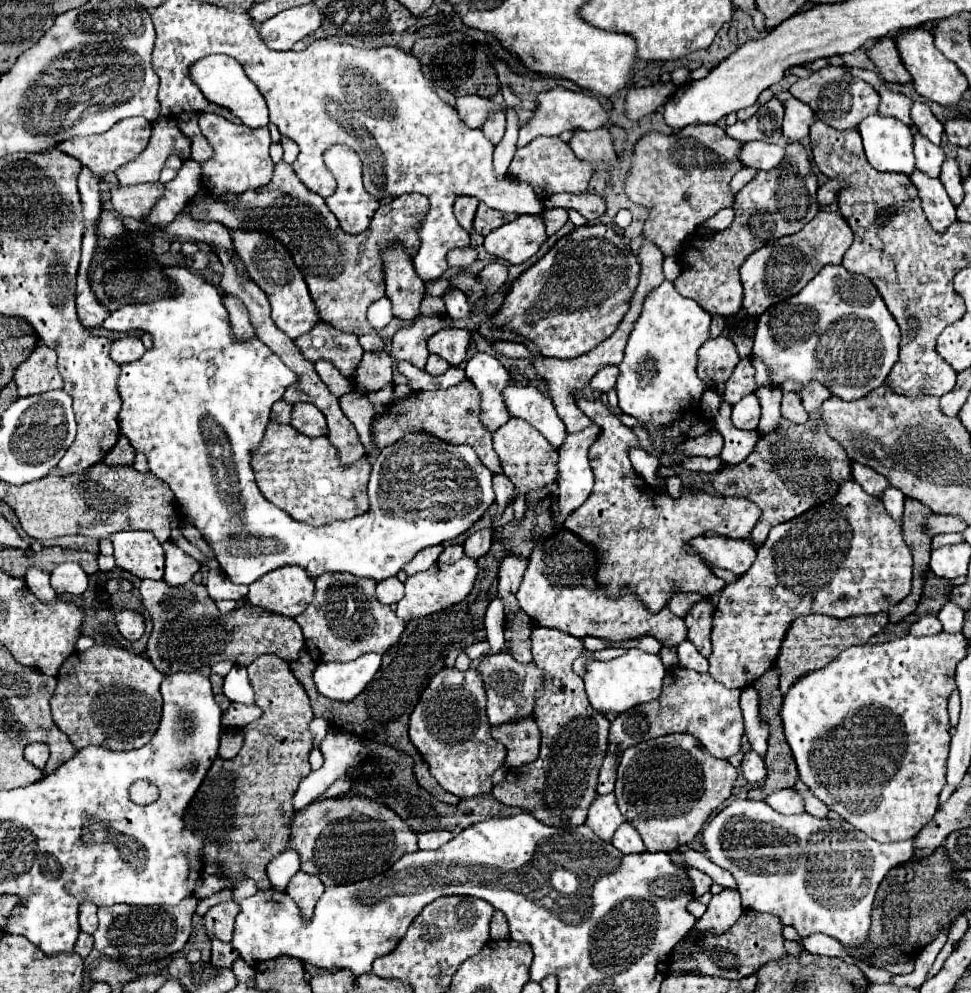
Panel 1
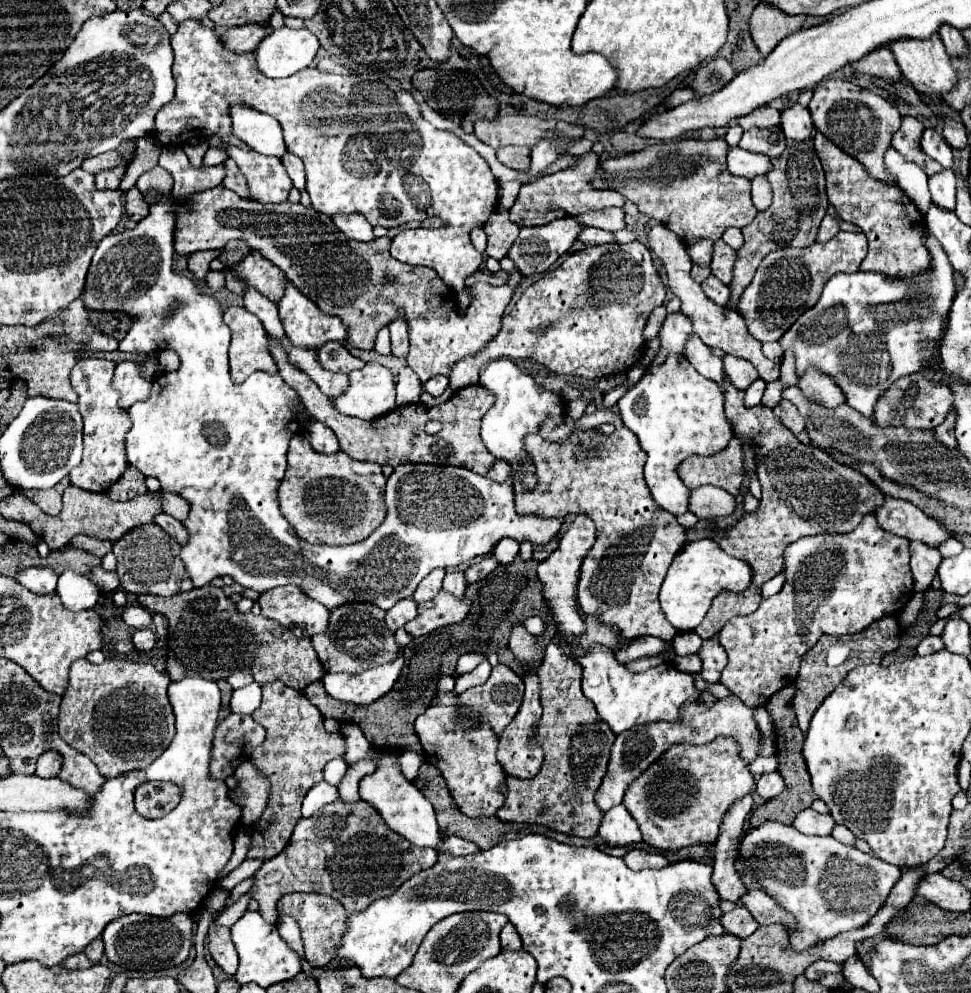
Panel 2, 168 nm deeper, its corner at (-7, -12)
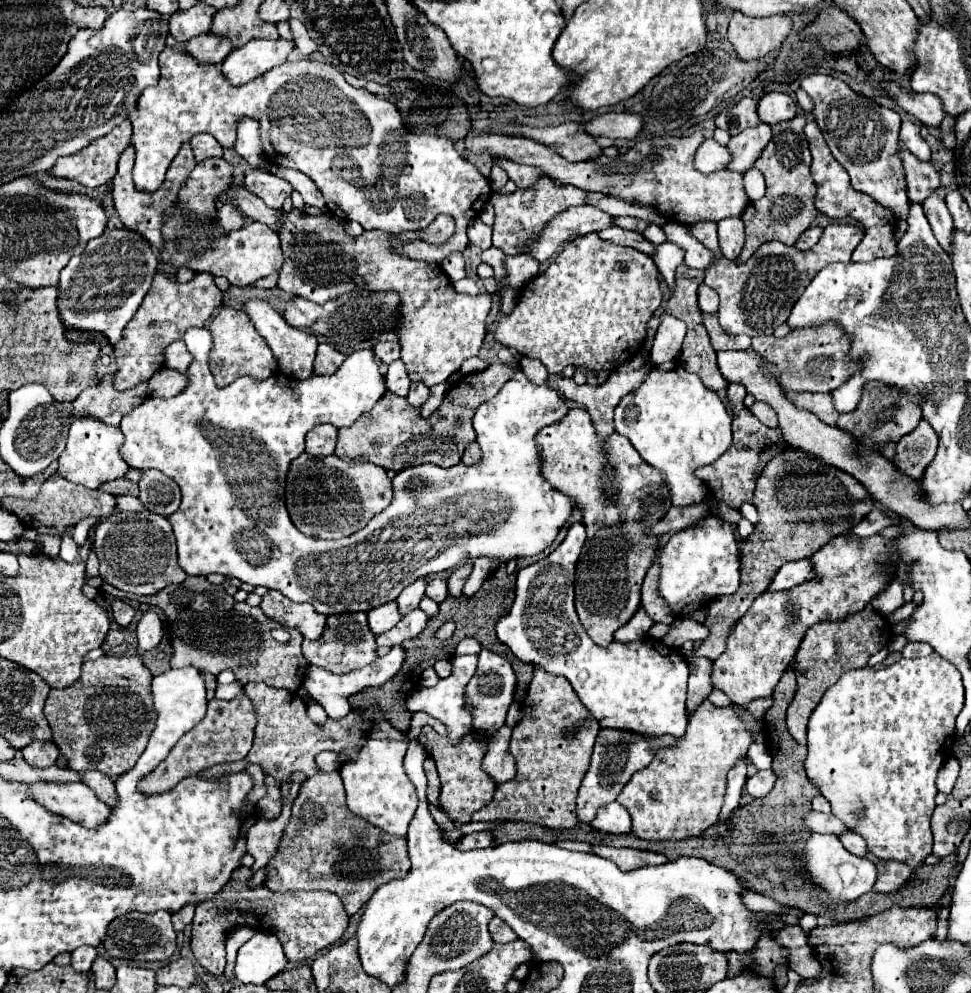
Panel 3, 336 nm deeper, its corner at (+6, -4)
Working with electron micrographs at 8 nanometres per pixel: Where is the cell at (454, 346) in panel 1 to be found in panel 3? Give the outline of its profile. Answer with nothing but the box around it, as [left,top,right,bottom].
[494,234,660,374]

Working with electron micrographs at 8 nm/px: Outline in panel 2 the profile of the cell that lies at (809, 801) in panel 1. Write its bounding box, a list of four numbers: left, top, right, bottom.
[833,824,857,846]

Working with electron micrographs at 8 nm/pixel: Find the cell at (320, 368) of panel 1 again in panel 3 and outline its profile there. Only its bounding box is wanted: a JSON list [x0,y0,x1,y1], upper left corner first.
[244,298,318,380]

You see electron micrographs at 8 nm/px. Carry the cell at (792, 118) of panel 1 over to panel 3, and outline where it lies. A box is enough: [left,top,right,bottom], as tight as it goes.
[758,92,796,126]

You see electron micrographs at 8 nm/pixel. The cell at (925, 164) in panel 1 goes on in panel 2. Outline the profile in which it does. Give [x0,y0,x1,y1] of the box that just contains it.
[929,170,955,212]

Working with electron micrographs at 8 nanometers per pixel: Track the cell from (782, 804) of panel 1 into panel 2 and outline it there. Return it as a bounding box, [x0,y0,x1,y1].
[793,808,833,836]

